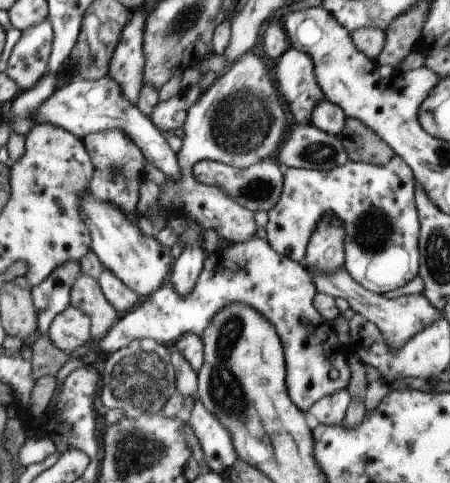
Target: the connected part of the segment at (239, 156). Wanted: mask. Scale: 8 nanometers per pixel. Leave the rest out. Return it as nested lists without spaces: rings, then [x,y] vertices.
[[[250,50],[240,56],[234,64],[228,64],[228,68],[214,80],[214,84],[188,108],[186,114],[186,122],[184,122],[184,136],[182,136],[182,148],[176,152],[178,158],[178,166],[180,166],[180,182],[178,188],[174,190],[166,190],[166,192],[158,192],[158,206],[162,208],[164,218],[170,216],[186,216],[188,220],[194,220],[196,224],[204,228],[214,228],[216,234],[220,234],[220,240],[230,244],[240,244],[240,242],[248,242],[250,238],[254,238],[254,230],[258,228],[254,224],[254,212],[246,210],[244,206],[240,206],[234,198],[230,198],[222,188],[218,186],[206,186],[200,184],[194,178],[194,164],[202,162],[202,160],[212,160],[212,162],[220,162],[226,166],[232,166],[236,170],[246,170],[248,166],[272,158],[282,142],[282,136],[286,132],[286,102],[284,98],[280,98],[280,92],[276,90],[276,78],[272,78],[270,70],[266,68],[266,64],[262,64],[254,54],[250,54]]]

